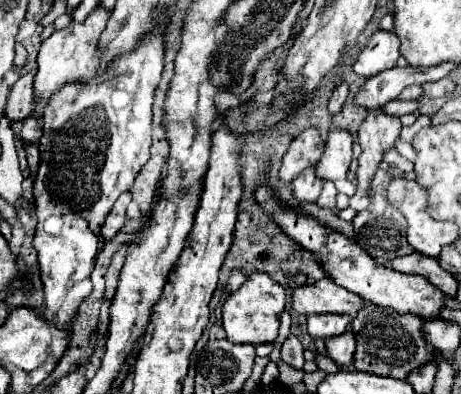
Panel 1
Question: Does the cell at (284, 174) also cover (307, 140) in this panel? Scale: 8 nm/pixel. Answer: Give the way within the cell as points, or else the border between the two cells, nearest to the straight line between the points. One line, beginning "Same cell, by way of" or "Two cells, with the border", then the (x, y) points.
Same cell, by way of (293, 154), (305, 147)

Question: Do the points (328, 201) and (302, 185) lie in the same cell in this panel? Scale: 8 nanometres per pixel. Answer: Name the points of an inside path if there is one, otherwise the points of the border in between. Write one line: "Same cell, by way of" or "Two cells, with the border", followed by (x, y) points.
Two cells, with the border (316, 202), (316, 199), (321, 195), (321, 190), (324, 181)

